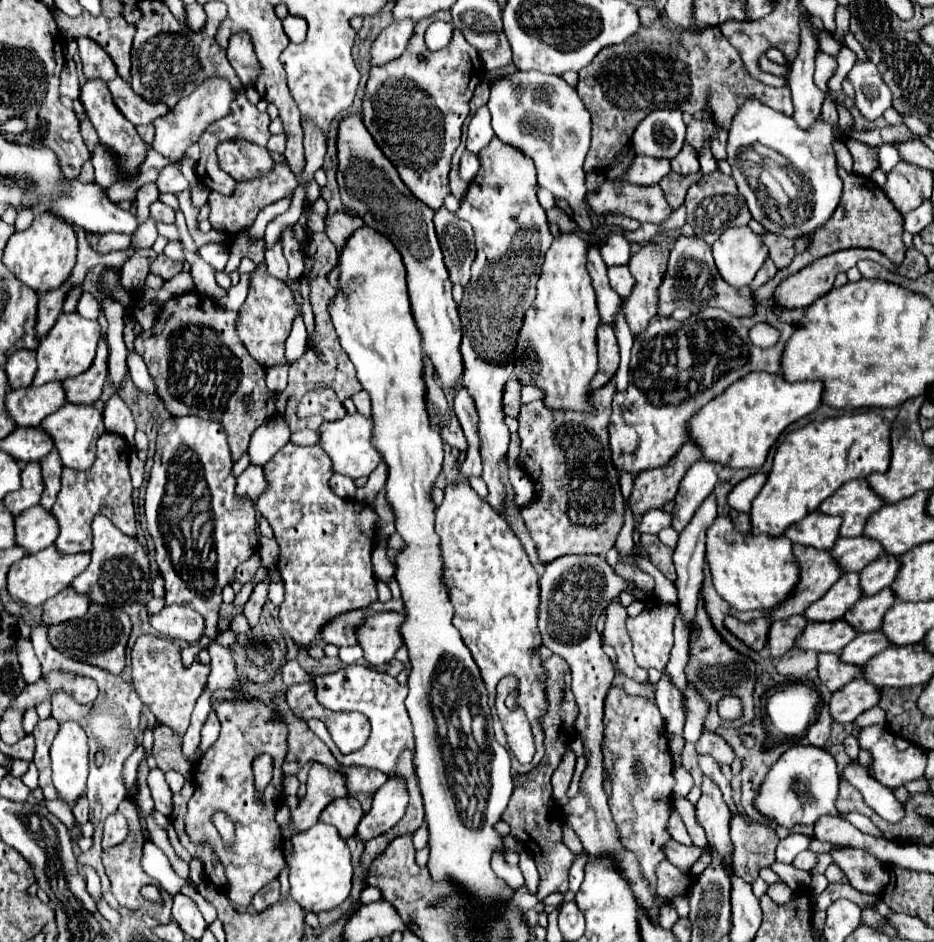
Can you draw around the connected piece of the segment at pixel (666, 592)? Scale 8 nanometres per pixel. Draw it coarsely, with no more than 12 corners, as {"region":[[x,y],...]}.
{"region":[[636,557],[640,569],[656,579],[658,599],[676,605],[676,587],[650,561]]}

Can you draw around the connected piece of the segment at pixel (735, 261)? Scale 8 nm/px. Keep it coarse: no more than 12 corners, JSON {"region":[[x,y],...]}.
{"region":[[750,227],[726,229],[712,249],[720,275],[750,285],[768,257]]}

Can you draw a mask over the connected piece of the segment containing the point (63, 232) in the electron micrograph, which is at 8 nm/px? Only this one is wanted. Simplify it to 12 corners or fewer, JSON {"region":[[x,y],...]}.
{"region":[[38,211],[4,265],[38,295],[76,265],[72,225]]}

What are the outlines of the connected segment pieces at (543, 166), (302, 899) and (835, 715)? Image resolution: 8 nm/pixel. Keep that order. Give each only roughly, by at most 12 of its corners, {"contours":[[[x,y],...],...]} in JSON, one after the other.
{"contours":[[[558,75],[490,85],[496,137],[532,157],[596,241],[582,169],[590,113]],[[336,827],[292,837],[290,897],[312,913],[340,905],[352,863]],[[858,677],[830,697],[842,725],[878,705],[880,689]]]}

